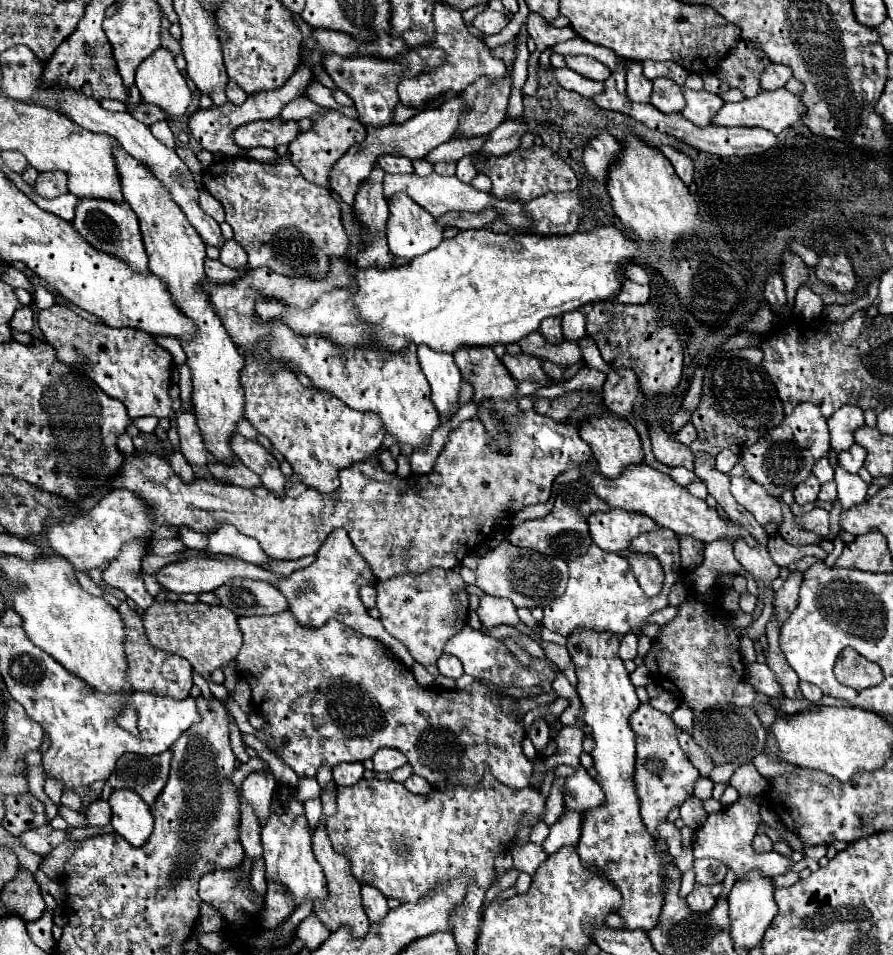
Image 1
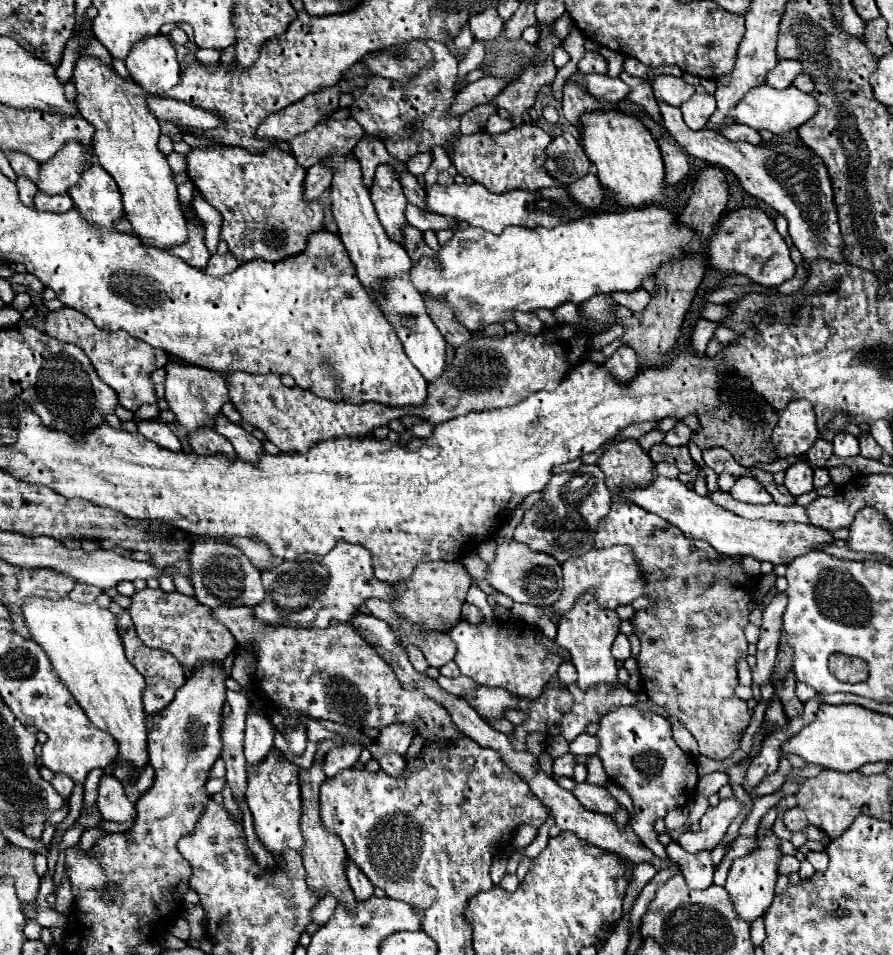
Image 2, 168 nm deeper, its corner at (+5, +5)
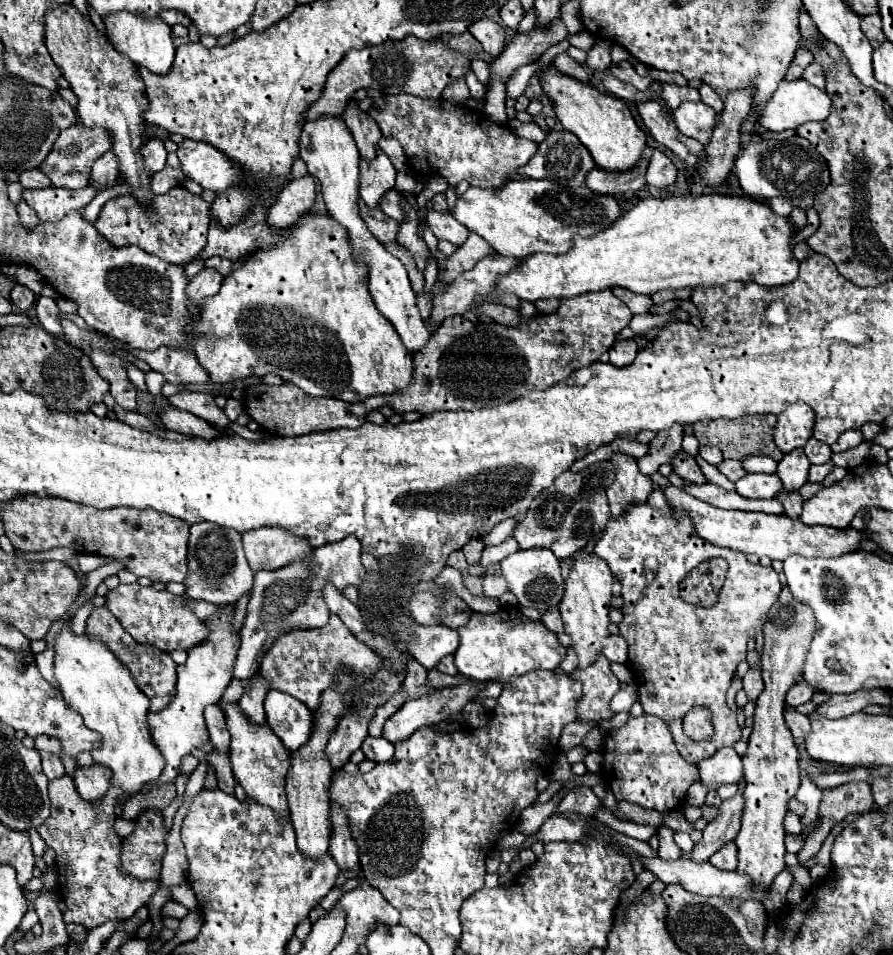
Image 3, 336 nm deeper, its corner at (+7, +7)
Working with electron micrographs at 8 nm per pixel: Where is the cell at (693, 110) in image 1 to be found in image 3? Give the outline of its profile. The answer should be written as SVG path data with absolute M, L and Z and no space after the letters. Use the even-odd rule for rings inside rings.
M702 102L698 104L680 104L676 110L672 110L672 118L678 126L678 130L700 144L706 144L712 138L712 128L716 126L714 110Z

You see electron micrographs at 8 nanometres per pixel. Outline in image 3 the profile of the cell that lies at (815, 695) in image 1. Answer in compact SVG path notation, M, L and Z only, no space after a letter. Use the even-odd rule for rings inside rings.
M794 684L794 686L788 690L786 706L796 708L796 706L800 706L800 704L806 704L806 702L810 702L812 694L814 694L812 688L808 688L808 686L804 686L804 684Z

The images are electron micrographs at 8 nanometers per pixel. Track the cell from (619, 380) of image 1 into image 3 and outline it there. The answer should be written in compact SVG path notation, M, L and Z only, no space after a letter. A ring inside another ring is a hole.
M618 340L612 344L608 354L610 354L610 364L628 366L630 362L634 362L634 358L638 354L638 346L634 340Z

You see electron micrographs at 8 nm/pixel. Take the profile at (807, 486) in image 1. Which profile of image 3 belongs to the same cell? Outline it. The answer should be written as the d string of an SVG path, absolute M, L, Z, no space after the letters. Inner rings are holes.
M798 448L794 452L784 454L782 462L778 462L776 474L780 476L784 490L794 492L808 480L808 468L810 468L810 462L808 462L804 450Z

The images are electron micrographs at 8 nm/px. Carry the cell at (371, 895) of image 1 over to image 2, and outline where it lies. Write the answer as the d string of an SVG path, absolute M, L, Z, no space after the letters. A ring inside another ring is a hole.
M348 860L348 864L346 864L346 876L348 876L348 882L350 882L350 886L352 886L354 896L356 896L358 902L364 902L364 900L368 900L370 896L374 896L374 886L372 886L370 880L358 870L358 866L356 866L354 862L350 862L350 860Z

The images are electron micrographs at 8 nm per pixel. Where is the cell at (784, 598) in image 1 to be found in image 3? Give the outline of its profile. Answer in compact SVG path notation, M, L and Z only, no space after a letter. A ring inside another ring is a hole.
M750 668L746 672L746 676L742 678L742 682L744 682L744 690L748 694L748 700L750 702L756 702L758 696L760 696L760 692L764 690L764 682L762 682L762 676L760 676L760 668Z

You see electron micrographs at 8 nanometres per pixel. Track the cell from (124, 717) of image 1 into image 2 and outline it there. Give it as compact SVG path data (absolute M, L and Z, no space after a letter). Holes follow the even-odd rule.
M36 596L26 598L22 614L30 636L48 654L60 682L66 684L90 722L116 738L120 746L118 760L124 758L134 766L146 766L148 730L144 726L142 708L144 678L124 654L116 616L108 608L100 608L96 602L80 604L70 600L70 596L62 596L58 600L36 600Z

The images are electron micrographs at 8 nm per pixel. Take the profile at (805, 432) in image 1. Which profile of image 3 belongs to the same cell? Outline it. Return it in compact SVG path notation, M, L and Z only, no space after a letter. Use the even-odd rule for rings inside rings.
M804 402L790 404L778 416L774 442L784 454L792 452L794 448L802 448L808 442L808 438L812 436L812 428L814 428L814 410Z

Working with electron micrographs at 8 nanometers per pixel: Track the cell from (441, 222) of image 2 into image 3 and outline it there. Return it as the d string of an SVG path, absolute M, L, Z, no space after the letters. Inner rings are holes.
M392 188L390 192L386 192L380 200L378 200L378 208L386 214L386 216L390 216L390 218L394 218L394 220L398 220L398 222L402 222L404 220L404 208L402 208L402 204L400 204L400 194Z

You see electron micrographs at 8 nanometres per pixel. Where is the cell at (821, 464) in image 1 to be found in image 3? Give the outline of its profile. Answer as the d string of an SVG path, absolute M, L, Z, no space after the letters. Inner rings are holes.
M810 438L810 440L806 442L804 452L806 452L806 456L808 456L808 460L810 460L812 464L828 462L828 460L830 460L830 456L832 456L830 446L828 446L828 444L824 444L824 442L820 442L820 440L816 440L816 438Z

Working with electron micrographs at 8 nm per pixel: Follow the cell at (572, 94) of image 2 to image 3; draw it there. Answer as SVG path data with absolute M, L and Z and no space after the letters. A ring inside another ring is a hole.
M560 52L556 58L554 58L554 66L556 70L564 72L564 74L570 74L572 78L578 78L580 82L588 82L588 72L574 60L568 56L568 52Z

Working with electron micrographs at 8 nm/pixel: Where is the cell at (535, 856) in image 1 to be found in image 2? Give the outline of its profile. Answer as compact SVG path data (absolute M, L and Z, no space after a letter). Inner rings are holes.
M552 816L540 826L540 830L538 830L538 836L534 838L534 842L530 844L530 846L526 846L520 854L524 856L524 858L536 858L544 848L546 848L546 844L548 844L548 840L550 840L550 836L548 836L548 830L554 826L554 819Z

